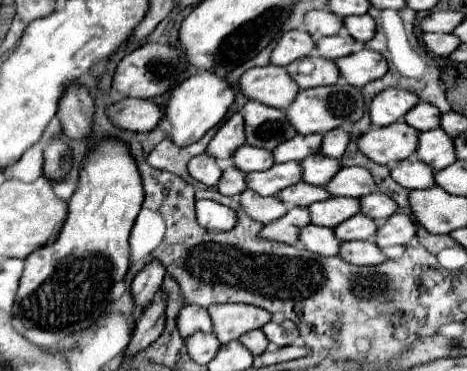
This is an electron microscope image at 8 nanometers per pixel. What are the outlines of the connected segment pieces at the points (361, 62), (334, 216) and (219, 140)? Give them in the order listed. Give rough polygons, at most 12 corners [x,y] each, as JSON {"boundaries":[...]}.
{"boundaries":[[[360,50],[334,60],[350,86],[362,88],[388,72],[386,58]],[[328,198],[308,206],[312,224],[336,228],[352,218],[356,198]],[[234,112],[214,134],[206,152],[230,158],[244,144],[244,118]]]}

